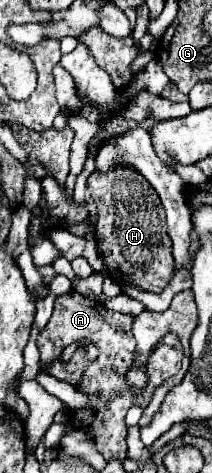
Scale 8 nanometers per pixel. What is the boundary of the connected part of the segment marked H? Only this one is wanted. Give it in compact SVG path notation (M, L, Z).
M123 167L111 169L107 175L93 171L87 179L87 187L97 205L97 251L105 261L109 277L119 285L135 285L149 293L161 293L175 271L171 263L171 239L167 239L165 211L155 189L141 175Z

